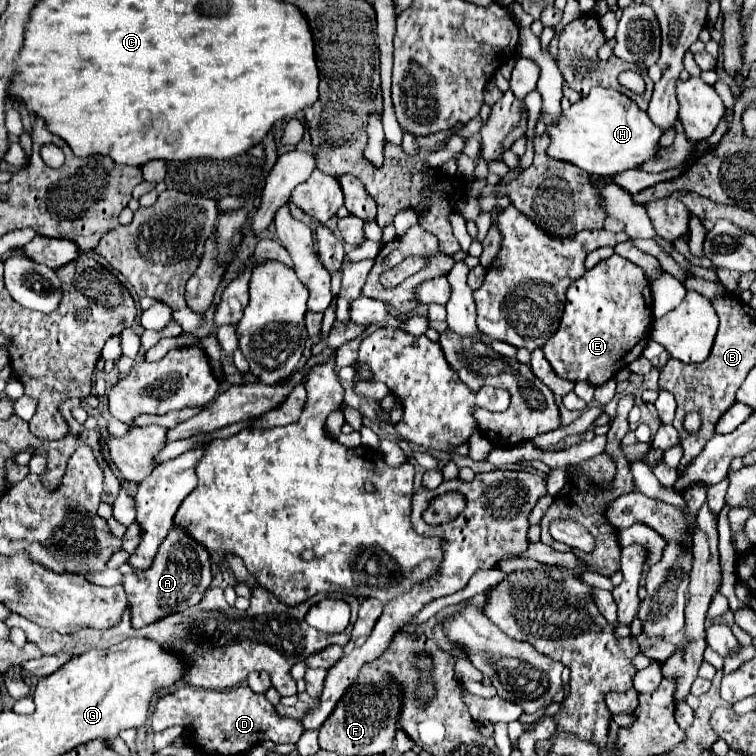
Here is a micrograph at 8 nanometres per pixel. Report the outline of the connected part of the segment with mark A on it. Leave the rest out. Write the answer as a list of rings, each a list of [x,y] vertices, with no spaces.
[[[172,526],[164,542],[160,544],[152,566],[136,574],[124,576],[122,586],[132,606],[132,626],[142,628],[160,616],[168,616],[198,604],[210,582],[212,570],[208,550],[204,550],[204,546],[200,546],[200,542],[196,542],[188,532],[182,532],[178,526]]]

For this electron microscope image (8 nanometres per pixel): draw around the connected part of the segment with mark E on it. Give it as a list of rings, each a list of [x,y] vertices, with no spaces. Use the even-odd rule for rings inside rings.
[[[614,254],[570,284],[560,328],[542,350],[558,376],[572,382],[588,380],[598,386],[644,352],[650,322],[652,294],[644,272],[630,260]]]

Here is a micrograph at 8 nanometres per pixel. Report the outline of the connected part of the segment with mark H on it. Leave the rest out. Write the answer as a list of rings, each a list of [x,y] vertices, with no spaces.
[[[592,88],[586,98],[580,98],[564,110],[560,122],[546,130],[552,138],[548,156],[572,162],[588,174],[614,176],[632,168],[640,168],[660,150],[662,130],[652,124],[648,114],[640,110],[626,94],[612,88]]]

